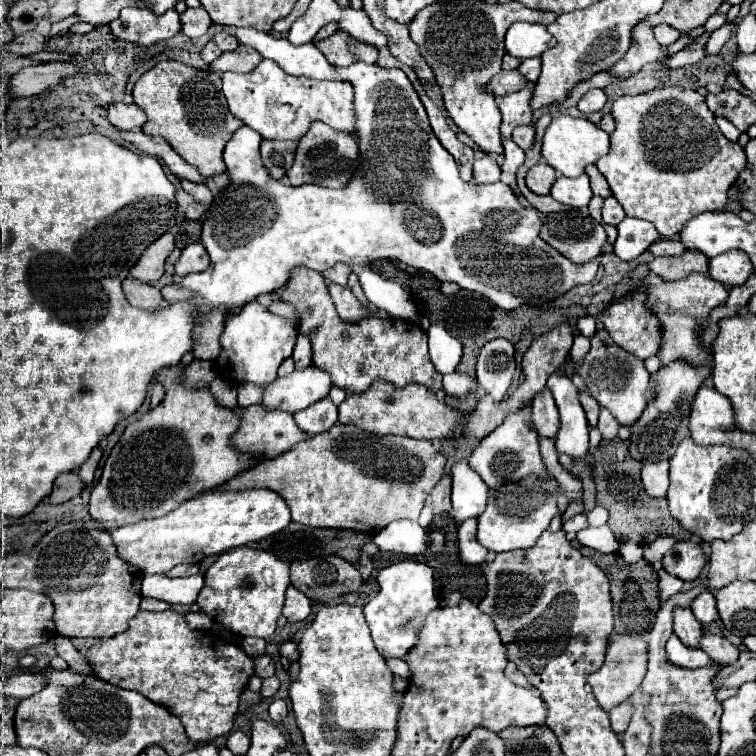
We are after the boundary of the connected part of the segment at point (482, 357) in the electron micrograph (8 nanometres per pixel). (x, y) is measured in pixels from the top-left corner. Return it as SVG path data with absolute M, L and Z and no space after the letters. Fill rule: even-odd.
M497 338L483 346L477 358L477 380L479 386L491 394L493 400L501 402L511 388L515 372L515 348L509 340Z

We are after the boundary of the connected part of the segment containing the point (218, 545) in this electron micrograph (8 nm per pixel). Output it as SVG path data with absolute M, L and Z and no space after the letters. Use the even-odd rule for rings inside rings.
M223 488L207 490L169 514L139 524L123 526L111 532L113 544L123 560L145 574L167 574L177 564L199 564L211 554L221 554L235 546L259 542L289 526L291 514L285 500L265 488L229 492Z

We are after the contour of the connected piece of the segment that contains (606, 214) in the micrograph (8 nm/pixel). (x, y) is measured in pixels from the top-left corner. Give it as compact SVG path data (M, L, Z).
M613 196L605 198L605 202L603 202L603 222L617 226L623 218L625 218L625 212L623 212L621 204Z

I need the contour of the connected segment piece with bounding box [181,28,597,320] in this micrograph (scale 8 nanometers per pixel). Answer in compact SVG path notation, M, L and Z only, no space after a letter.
M233 28L233 34L239 44L253 46L263 58L273 60L288 74L351 82L355 88L357 142L361 158L365 160L361 162L359 176L355 176L345 190L315 184L305 184L299 188L287 186L271 178L267 168L263 168L259 154L261 136L249 126L241 126L227 142L223 152L231 182L221 192L221 236L215 236L215 246L211 246L211 266L201 274L189 274L189 282L181 282L183 288L197 292L197 302L209 308L221 304L227 308L243 308L257 296L283 288L289 282L291 272L299 266L325 272L333 268L333 264L343 262L359 276L361 288L369 302L387 310L395 318L415 320L412 296L399 284L375 276L375 272L367 268L379 258L397 258L399 262L431 272L441 282L455 282L465 290L479 292L503 310L515 310L523 304L545 306L569 292L573 286L589 284L595 278L597 260L589 260L587 270L583 270L583 266L573 264L543 242L539 238L541 220L537 212L523 208L507 184L467 184L461 180L453 156L433 134L425 106L403 70L381 68L365 62L335 68L325 60L313 42L295 46L285 38L273 38L271 34L255 28Z

